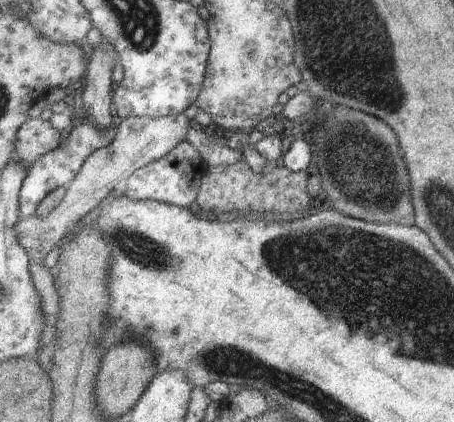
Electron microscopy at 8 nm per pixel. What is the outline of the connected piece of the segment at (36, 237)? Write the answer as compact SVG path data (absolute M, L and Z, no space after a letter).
M177 113L168 117L129 117L123 120L117 127L115 139L103 147L95 151L85 161L83 168L76 179L68 185L67 195L65 199L55 211L51 211L47 217L21 217L17 221L17 239L19 239L21 247L27 251L30 257L30 270L35 280L37 290L40 291L44 302L44 313L48 319L59 317L61 311L61 303L56 289L56 279L54 270L45 267L47 255L62 243L63 237L71 233L71 229L93 209L97 208L101 201L109 197L109 193L124 187L124 184L139 169L163 159L176 149L183 141L187 140L189 133L189 122L191 117L184 113Z

